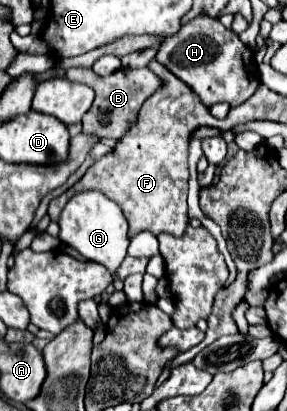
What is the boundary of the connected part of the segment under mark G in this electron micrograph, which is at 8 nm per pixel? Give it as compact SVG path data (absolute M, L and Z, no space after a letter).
M82 191L74 195L62 209L58 225L60 225L60 239L72 249L76 249L82 257L102 263L112 273L124 261L128 245L130 245L128 221L122 209L114 201L110 201L106 195L98 191Z

